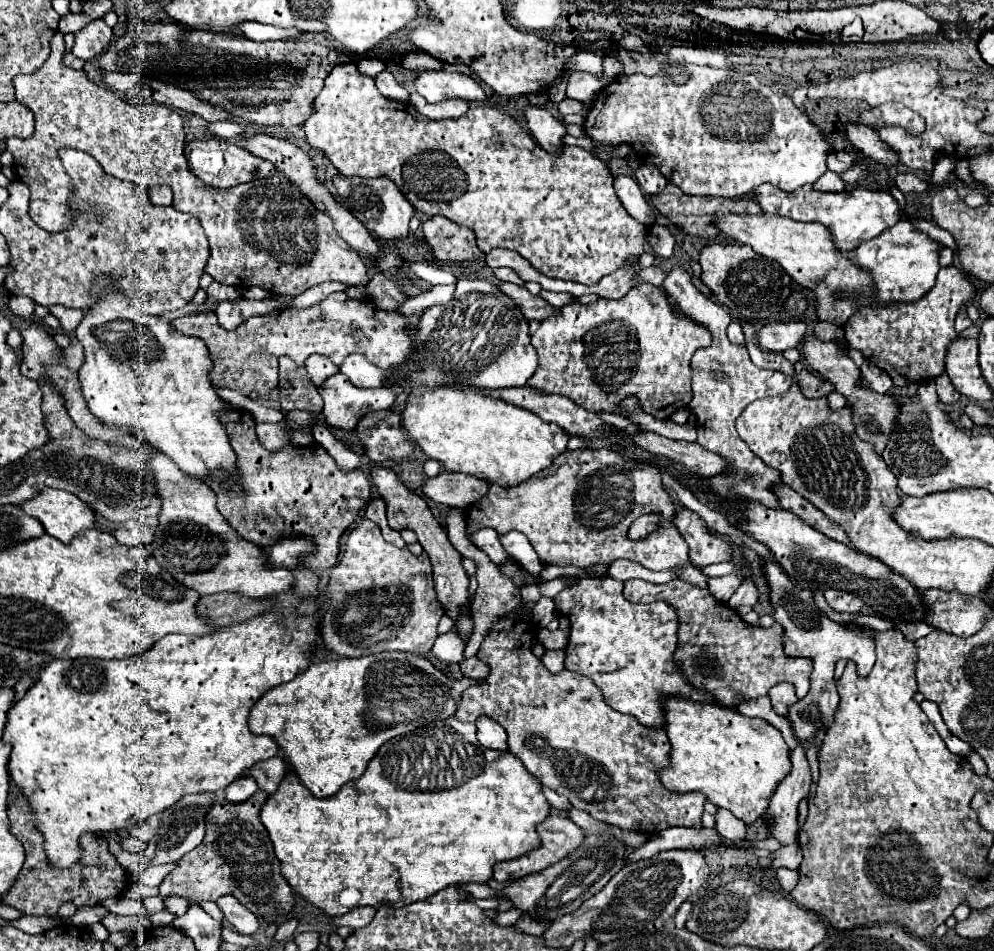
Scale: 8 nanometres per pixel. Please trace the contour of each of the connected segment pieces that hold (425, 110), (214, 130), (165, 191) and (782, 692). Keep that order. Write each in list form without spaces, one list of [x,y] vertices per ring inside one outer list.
[[[411,93],[411,103],[415,103],[415,109],[429,117],[429,119],[459,119],[467,113],[469,103],[467,101],[459,101],[459,99],[451,99],[451,101],[443,101],[443,103],[427,103],[423,97],[419,97],[419,93]]]
[[[215,121],[215,123],[207,123],[205,125],[205,131],[211,133],[211,135],[221,137],[225,141],[237,143],[235,141],[235,133],[243,133],[243,127],[237,125],[237,123],[229,123],[229,121]]]
[[[151,187],[149,189],[149,198],[153,205],[157,207],[169,207],[173,203],[173,193],[169,187]]]
[[[779,683],[769,691],[771,697],[771,705],[779,715],[787,715],[789,707],[797,703],[797,695],[795,695],[795,687],[791,683]]]

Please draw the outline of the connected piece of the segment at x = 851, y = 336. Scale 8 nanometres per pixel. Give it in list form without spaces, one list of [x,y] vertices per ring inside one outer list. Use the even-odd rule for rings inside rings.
[[[955,265],[939,271],[935,287],[913,303],[893,303],[879,308],[879,311],[861,309],[845,323],[847,343],[863,353],[867,361],[883,369],[895,385],[907,385],[919,379],[933,379],[943,373],[945,353],[957,333],[953,321],[959,309],[975,297],[975,285]]]

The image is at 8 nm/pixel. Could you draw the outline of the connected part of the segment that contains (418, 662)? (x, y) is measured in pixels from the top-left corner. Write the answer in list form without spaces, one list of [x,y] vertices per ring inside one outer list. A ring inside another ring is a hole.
[[[385,651],[355,659],[343,657],[313,661],[305,671],[297,673],[295,679],[269,689],[253,705],[249,727],[253,733],[271,735],[277,741],[277,745],[283,749],[283,759],[295,769],[301,783],[315,797],[329,797],[347,781],[359,779],[367,763],[385,741],[403,733],[411,733],[437,719],[453,717],[463,689],[479,682],[480,680],[467,677],[457,681],[449,679],[429,659],[401,651]]]

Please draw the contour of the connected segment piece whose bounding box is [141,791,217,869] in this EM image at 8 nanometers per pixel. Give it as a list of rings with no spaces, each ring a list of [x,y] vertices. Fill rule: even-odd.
[[[203,791],[203,793],[195,793],[195,795],[185,795],[175,805],[165,809],[159,815],[161,817],[161,825],[159,825],[155,837],[147,843],[147,849],[145,849],[145,861],[147,863],[141,869],[147,869],[147,867],[159,865],[159,863],[179,861],[185,853],[195,849],[199,845],[199,841],[203,841],[203,835],[205,835],[205,815],[211,809],[215,797],[217,795],[211,793],[211,791]]]

